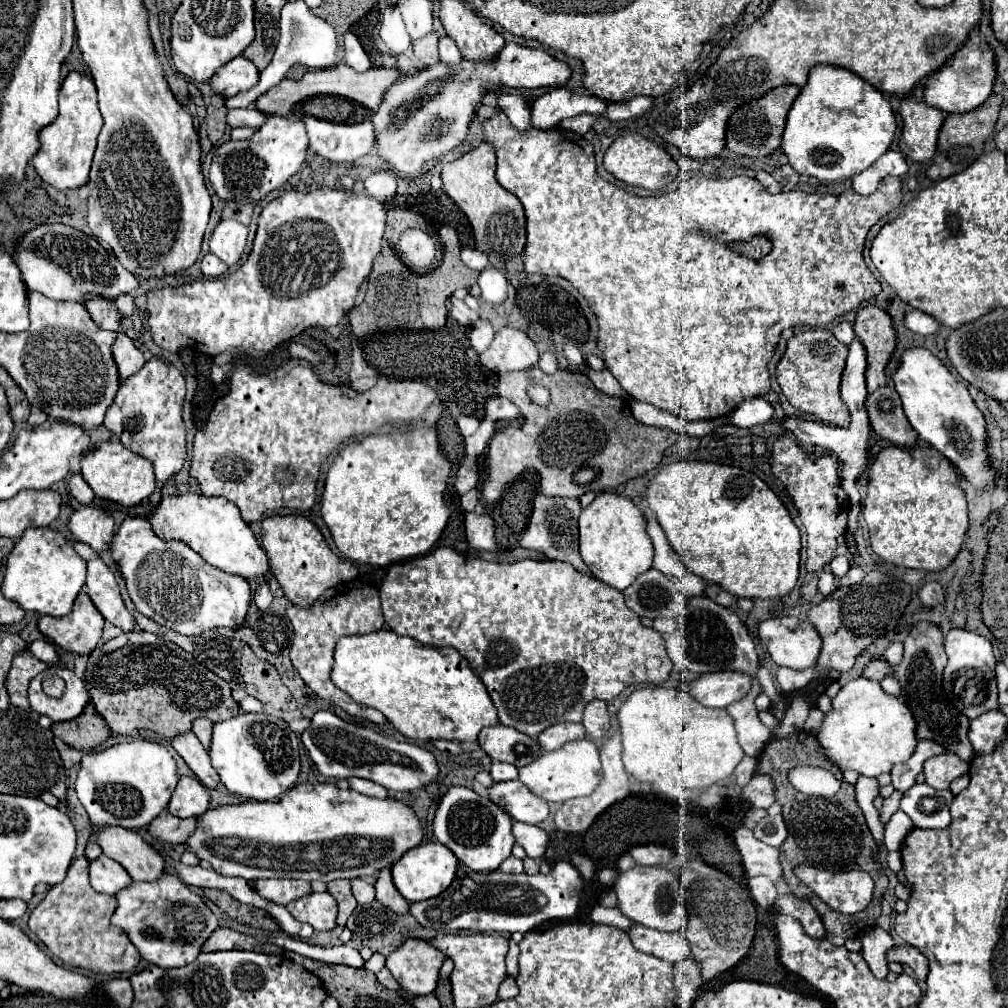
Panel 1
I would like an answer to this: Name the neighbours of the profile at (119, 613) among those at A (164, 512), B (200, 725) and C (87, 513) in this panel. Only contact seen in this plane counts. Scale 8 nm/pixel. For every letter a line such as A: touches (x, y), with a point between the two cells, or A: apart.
A: apart
B: apart
C: touches (86, 544)

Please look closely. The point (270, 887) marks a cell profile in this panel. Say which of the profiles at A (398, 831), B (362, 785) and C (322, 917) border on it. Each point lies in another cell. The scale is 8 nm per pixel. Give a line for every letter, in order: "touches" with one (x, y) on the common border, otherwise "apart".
A: touches (283, 879)
B: apart
C: touches (299, 898)

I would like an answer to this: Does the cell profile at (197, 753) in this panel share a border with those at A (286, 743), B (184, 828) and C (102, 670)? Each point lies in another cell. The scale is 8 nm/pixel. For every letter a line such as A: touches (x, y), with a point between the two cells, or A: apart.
A: touches (213, 766)
B: apart
C: touches (181, 734)

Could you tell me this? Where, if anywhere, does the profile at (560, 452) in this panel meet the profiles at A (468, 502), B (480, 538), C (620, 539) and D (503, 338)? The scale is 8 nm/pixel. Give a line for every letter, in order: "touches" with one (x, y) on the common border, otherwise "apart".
A: touches (479, 493)
B: touches (493, 525)
C: touches (605, 490)
D: touches (517, 370)

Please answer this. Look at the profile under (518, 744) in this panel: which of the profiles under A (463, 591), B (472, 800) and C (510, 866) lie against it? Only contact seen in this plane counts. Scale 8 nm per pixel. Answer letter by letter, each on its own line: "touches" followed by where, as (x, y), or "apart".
A: touches (517, 730)
B: apart
C: apart

